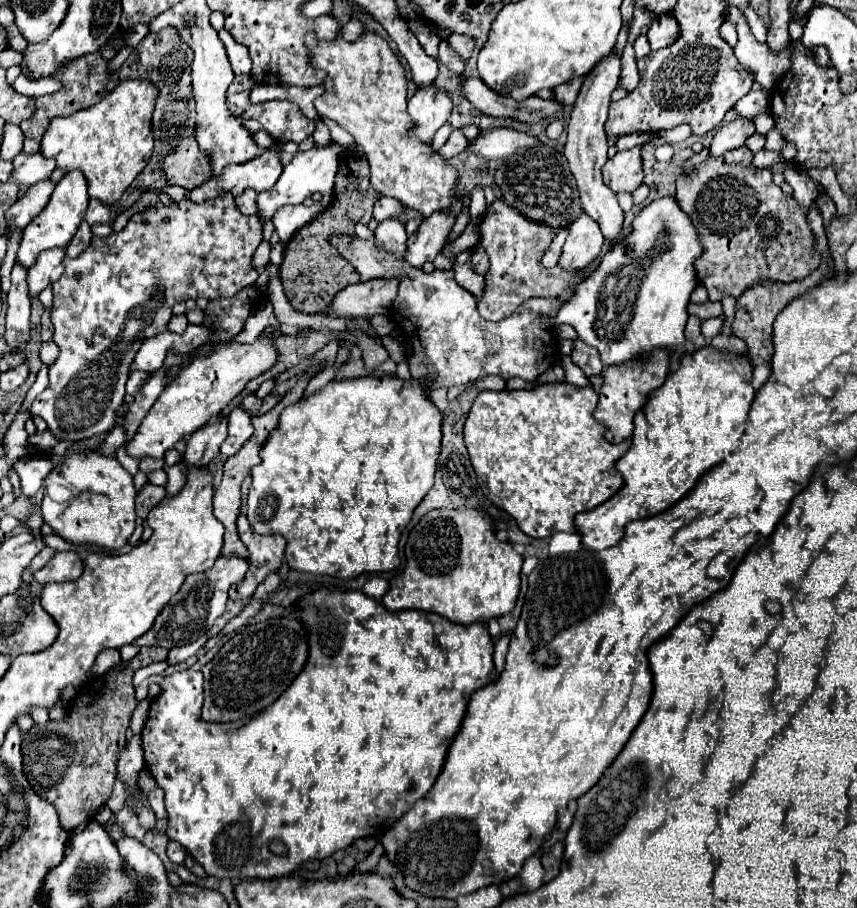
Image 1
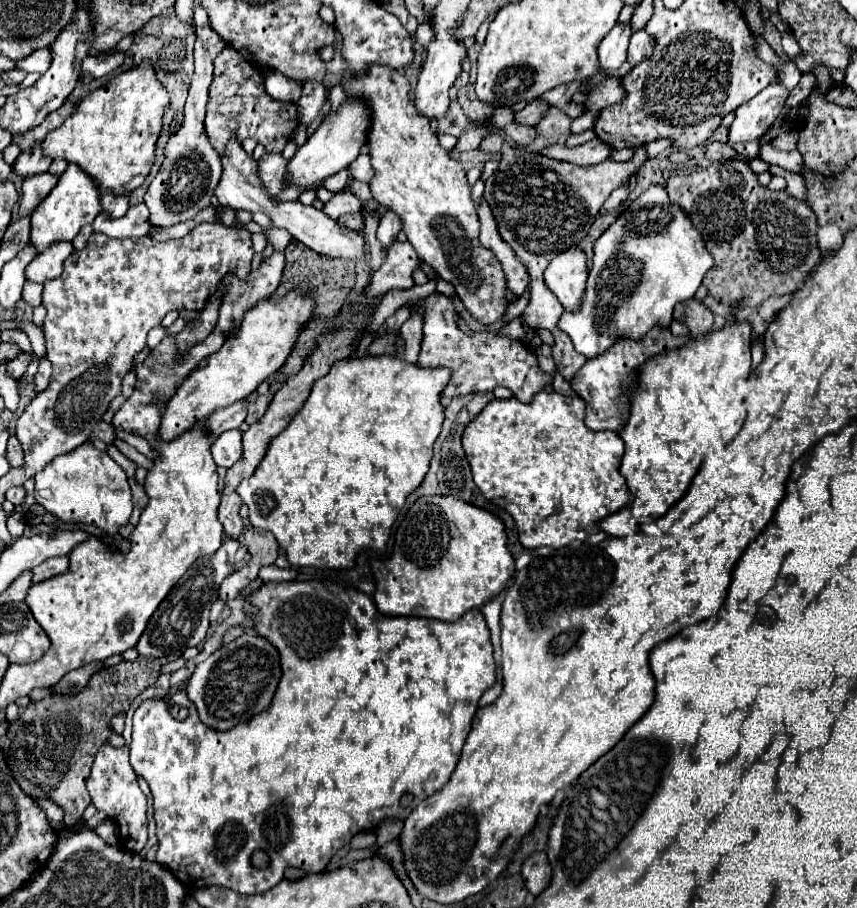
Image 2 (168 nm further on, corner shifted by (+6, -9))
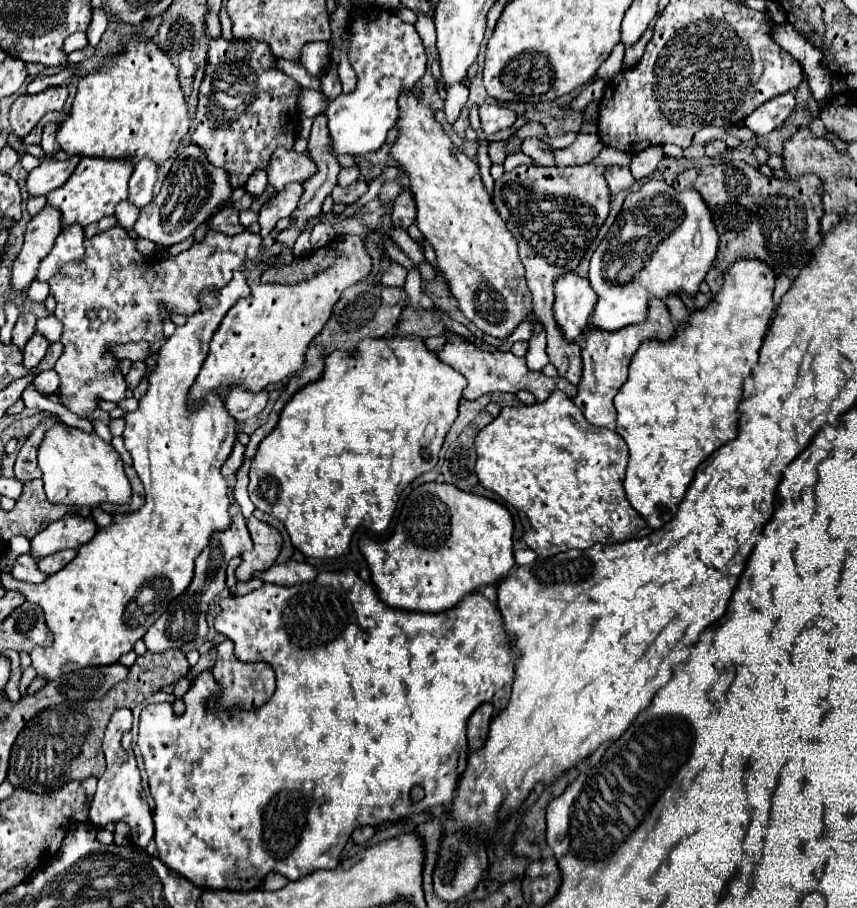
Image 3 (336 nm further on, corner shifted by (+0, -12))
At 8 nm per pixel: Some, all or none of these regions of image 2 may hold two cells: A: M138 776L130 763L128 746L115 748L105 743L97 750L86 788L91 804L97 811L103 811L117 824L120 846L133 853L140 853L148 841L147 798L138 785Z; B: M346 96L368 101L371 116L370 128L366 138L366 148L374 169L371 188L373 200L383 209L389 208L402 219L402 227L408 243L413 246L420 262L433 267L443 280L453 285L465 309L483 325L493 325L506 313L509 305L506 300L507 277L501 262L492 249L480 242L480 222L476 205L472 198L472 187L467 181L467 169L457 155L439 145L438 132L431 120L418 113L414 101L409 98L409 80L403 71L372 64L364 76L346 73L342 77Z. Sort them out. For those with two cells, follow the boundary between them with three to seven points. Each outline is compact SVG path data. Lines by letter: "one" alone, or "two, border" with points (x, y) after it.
A: one
B: one

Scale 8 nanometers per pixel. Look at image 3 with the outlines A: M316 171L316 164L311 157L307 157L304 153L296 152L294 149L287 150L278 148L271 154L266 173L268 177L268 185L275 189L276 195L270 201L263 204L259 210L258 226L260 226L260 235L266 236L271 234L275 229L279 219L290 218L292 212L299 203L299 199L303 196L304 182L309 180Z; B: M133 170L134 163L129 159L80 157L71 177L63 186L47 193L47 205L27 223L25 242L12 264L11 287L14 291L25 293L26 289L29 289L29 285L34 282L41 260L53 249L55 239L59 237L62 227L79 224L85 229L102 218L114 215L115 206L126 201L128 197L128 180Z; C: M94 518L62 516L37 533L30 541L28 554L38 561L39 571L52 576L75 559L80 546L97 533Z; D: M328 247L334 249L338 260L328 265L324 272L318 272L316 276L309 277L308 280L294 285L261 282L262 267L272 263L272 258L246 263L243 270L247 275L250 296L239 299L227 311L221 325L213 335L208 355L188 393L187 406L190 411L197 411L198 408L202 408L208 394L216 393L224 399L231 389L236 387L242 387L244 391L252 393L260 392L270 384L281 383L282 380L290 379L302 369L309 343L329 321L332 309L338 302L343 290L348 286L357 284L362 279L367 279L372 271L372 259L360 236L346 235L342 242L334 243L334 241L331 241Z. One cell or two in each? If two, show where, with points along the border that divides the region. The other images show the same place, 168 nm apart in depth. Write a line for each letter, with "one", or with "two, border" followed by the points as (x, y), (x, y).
A: two, border (303, 183), (301, 181), (290, 183), (282, 191), (276, 193)
B: two, border (47, 206), (53, 207), (59, 213), (61, 227)
C: two, border (77, 549), (67, 548), (56, 551), (38, 561)
D: one

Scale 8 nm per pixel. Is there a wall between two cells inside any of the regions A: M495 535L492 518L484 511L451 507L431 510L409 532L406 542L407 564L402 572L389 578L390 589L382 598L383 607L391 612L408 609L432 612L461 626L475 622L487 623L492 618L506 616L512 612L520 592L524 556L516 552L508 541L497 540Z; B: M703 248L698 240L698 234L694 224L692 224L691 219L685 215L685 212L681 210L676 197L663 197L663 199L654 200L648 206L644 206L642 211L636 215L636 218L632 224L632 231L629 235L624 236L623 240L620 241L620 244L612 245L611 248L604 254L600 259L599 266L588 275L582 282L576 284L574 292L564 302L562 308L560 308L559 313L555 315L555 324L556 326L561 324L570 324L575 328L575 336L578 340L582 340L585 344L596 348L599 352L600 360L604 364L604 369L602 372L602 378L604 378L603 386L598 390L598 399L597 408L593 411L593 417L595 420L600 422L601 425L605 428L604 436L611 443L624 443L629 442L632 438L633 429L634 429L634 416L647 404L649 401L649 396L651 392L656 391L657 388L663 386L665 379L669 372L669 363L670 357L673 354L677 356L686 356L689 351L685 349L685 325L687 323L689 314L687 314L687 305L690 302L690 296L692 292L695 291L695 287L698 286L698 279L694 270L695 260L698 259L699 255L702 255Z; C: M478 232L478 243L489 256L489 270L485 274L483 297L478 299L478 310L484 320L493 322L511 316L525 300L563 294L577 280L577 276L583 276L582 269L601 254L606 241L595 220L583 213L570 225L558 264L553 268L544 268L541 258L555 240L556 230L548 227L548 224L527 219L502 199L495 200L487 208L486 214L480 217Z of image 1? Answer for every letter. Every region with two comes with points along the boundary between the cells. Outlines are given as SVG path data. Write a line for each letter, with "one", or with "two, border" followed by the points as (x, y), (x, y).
A: one
B: two, border (669, 357), (663, 348), (658, 348), (644, 360), (634, 360), (618, 365), (605, 366)
C: two, border (558, 264), (565, 270), (581, 271)

